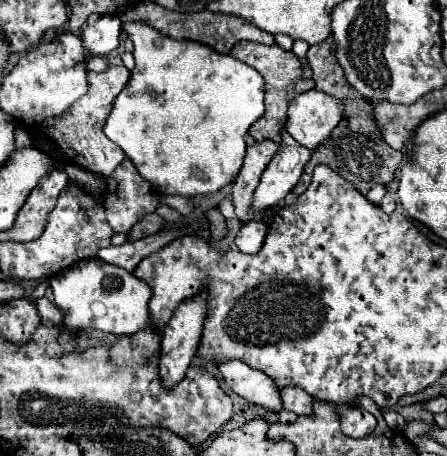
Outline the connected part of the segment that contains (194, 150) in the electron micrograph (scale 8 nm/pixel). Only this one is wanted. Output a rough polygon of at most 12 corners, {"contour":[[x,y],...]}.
{"contour":[[124,21],[104,135],[160,195],[236,179],[262,75]]}

